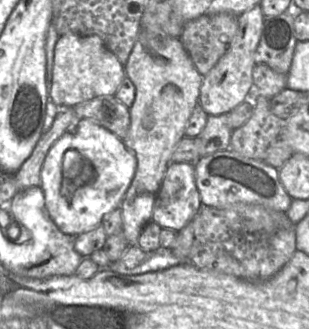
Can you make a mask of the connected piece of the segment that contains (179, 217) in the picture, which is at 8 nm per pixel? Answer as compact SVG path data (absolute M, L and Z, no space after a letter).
M170 162L157 192L151 220L161 228L180 231L202 207L194 164Z

